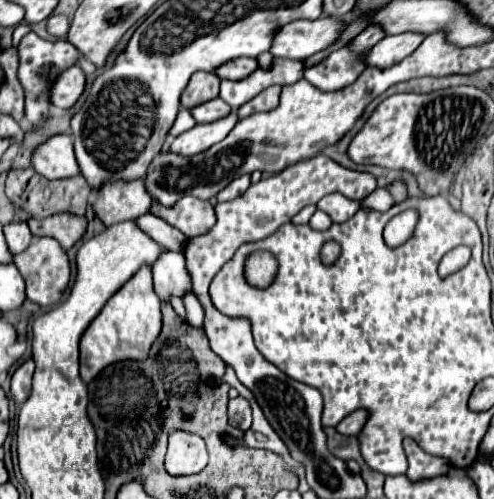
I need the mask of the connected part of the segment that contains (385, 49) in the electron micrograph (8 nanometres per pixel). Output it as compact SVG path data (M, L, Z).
M414 32L388 35L370 49L370 53L366 55L366 65L386 69L386 67L390 67L394 63L400 63L402 59L412 55L412 51L416 51L416 47L424 39L426 39L426 35Z

